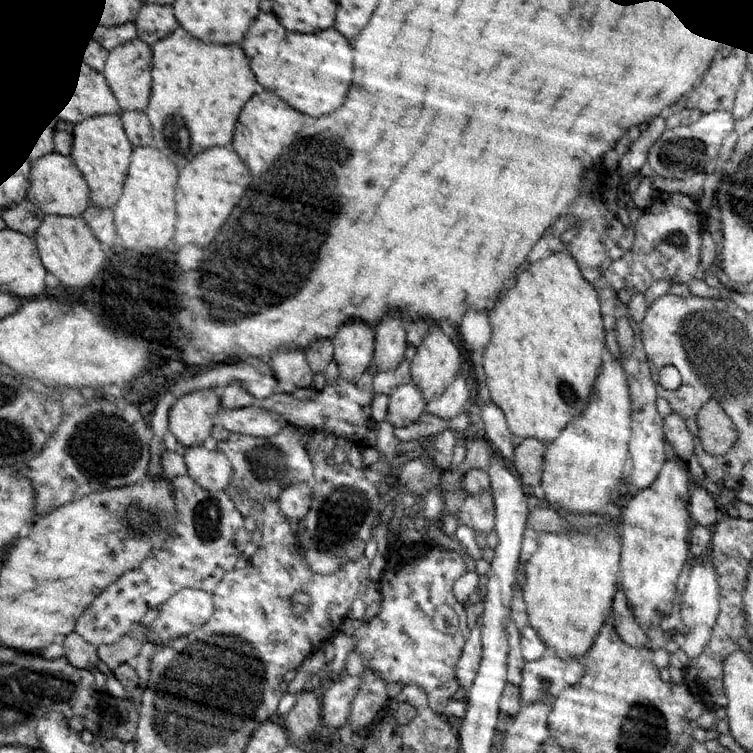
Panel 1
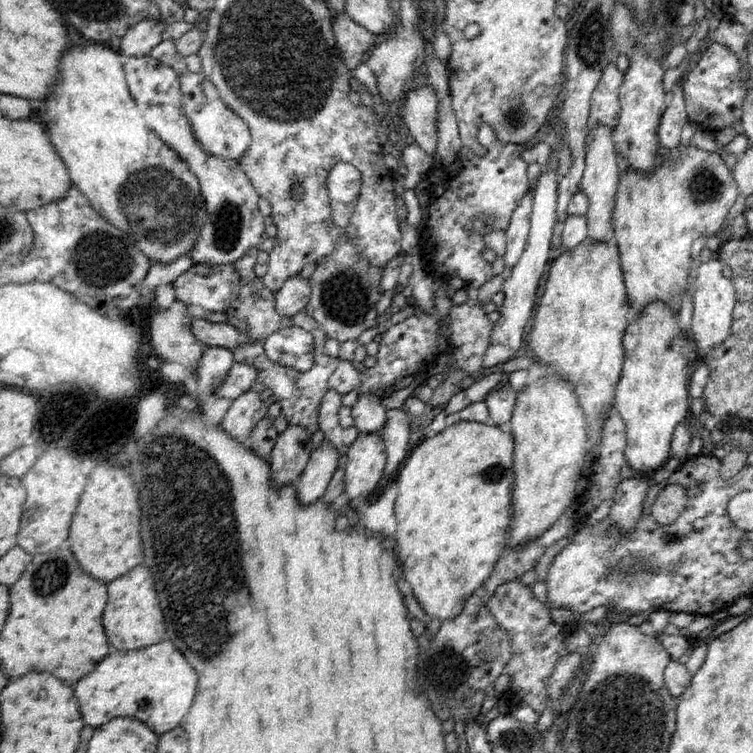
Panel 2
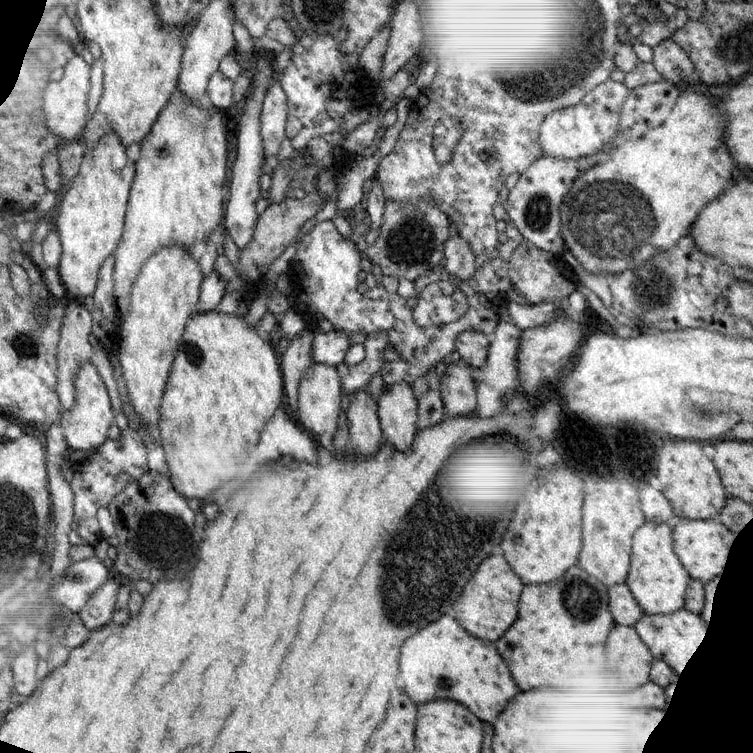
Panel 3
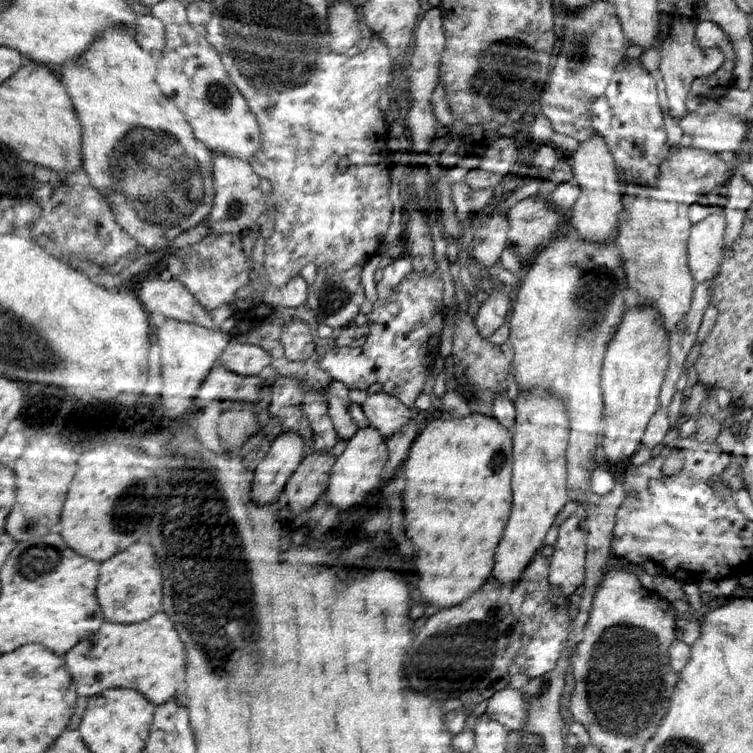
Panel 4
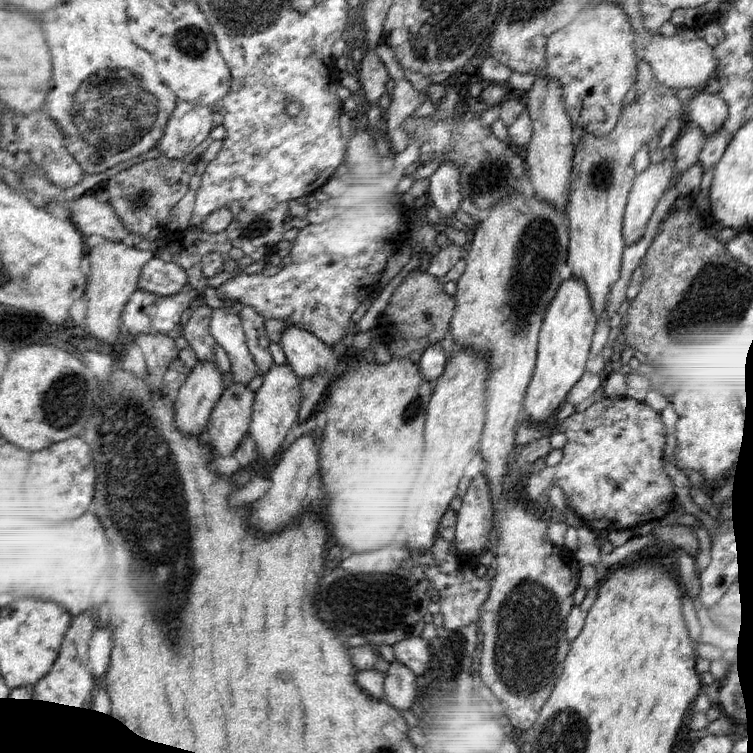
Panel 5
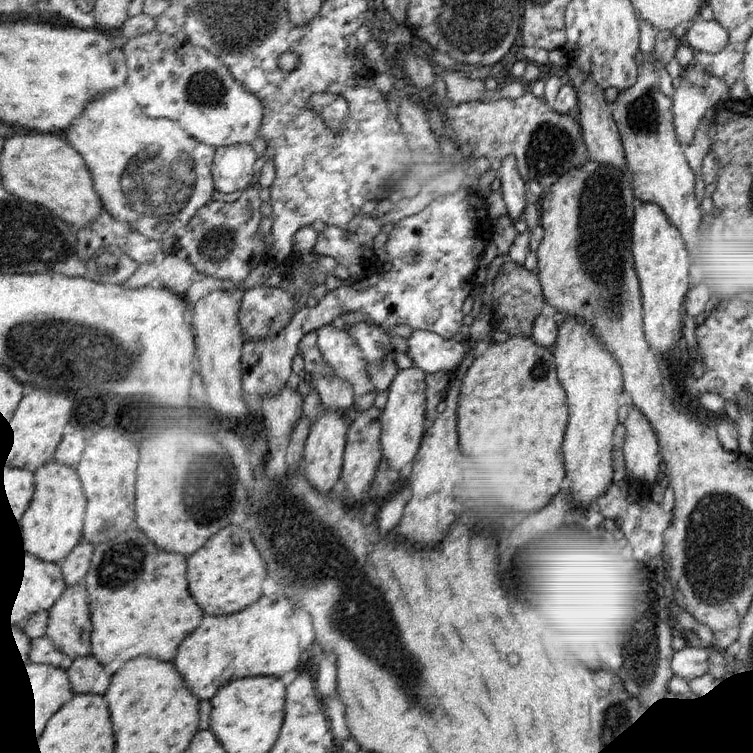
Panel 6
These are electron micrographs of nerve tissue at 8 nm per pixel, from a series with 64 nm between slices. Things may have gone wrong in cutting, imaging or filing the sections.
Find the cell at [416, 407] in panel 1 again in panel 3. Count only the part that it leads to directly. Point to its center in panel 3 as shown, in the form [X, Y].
[329, 348]

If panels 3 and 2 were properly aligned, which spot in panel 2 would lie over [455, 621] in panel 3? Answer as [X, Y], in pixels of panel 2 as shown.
[157, 641]

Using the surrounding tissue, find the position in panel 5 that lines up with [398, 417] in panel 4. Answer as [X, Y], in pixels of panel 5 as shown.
[314, 352]

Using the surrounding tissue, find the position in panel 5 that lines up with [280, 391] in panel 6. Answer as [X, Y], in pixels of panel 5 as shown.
[160, 344]

